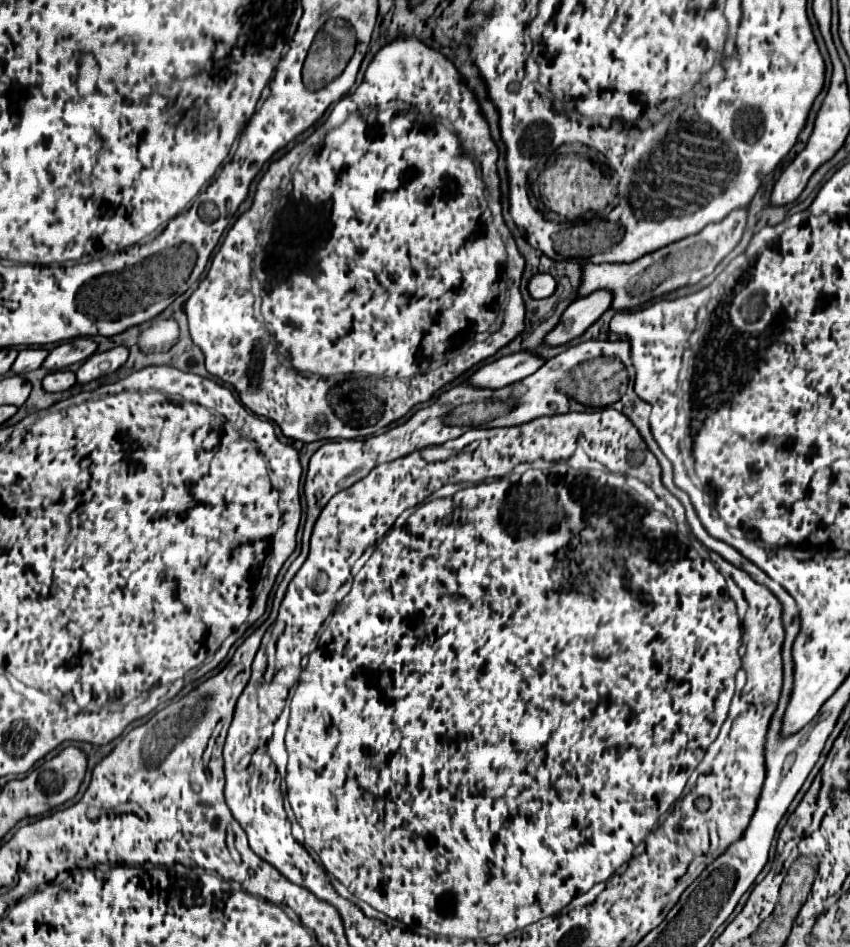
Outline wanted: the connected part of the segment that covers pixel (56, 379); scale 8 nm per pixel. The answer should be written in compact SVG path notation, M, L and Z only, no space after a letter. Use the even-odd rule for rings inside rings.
M56 371L56 373L48 373L42 379L42 389L48 393L60 393L70 389L76 383L76 375L72 371Z

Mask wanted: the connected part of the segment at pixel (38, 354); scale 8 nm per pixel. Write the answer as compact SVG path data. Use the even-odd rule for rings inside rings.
M22 349L12 365L12 373L16 375L22 375L22 373L28 373L28 371L34 371L42 365L44 357L48 355L46 349Z

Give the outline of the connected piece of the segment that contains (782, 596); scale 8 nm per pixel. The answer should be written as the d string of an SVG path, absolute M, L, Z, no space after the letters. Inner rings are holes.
M772 581L770 591L782 601L782 625L784 625L784 631L788 631L790 635L796 637L796 633L800 629L800 619L798 619L798 607L796 607L794 599L774 581Z

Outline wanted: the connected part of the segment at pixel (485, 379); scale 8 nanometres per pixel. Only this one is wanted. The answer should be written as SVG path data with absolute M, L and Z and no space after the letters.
M514 353L480 365L470 375L466 375L462 383L472 387L482 387L482 389L498 389L532 375L542 363L544 361L538 359L536 355Z

